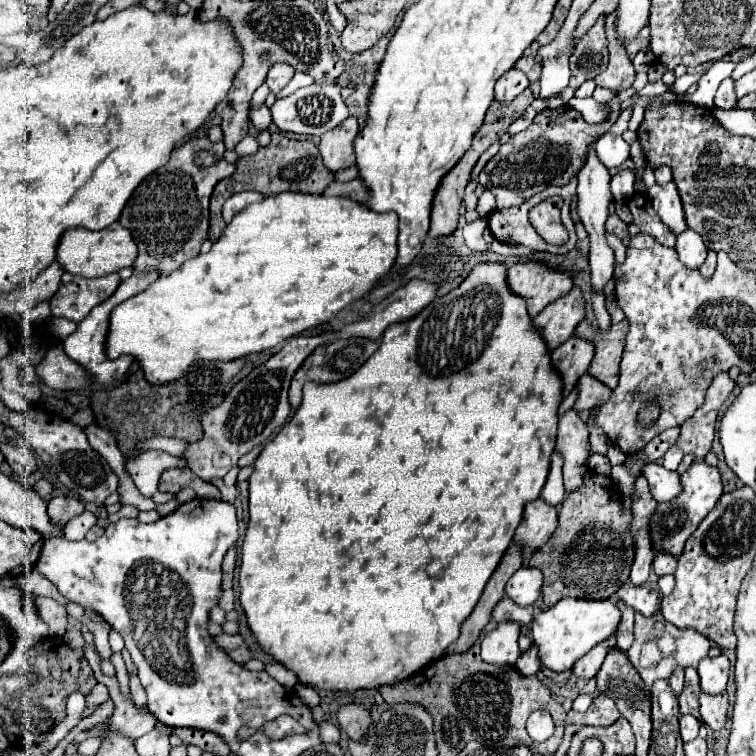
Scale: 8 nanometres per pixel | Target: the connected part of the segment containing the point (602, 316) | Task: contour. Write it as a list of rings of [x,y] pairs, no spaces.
[[[592,291],[592,299],[590,299],[590,301],[592,301],[594,315],[596,315],[596,319],[598,319],[598,325],[600,325],[600,329],[604,331],[606,327],[610,327],[610,315],[608,315],[608,311],[606,311],[606,307],[604,307],[604,295]]]

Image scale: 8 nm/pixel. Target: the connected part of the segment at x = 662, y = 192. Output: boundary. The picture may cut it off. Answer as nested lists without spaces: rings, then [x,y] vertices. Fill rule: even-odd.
[[[670,181],[666,185],[652,185],[648,187],[648,195],[652,199],[652,207],[654,211],[660,215],[662,223],[674,233],[680,235],[680,231],[688,229],[686,227],[686,219],[684,219],[684,209],[682,209],[682,201],[676,189],[676,183]]]

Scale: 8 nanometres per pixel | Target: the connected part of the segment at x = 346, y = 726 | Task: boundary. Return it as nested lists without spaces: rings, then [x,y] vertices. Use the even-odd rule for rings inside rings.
[[[346,705],[338,711],[338,721],[340,721],[340,727],[348,733],[348,737],[352,741],[360,741],[368,727],[372,725],[372,717],[366,709],[362,709],[360,705]]]

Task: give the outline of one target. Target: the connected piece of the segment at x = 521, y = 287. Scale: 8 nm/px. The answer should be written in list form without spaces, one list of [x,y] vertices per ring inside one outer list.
[[[516,263],[506,271],[508,289],[526,299],[528,315],[536,317],[548,303],[564,297],[572,289],[570,273],[548,269],[542,263]]]

